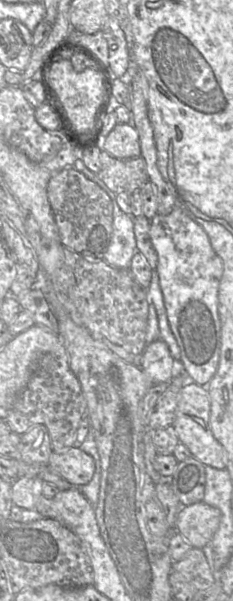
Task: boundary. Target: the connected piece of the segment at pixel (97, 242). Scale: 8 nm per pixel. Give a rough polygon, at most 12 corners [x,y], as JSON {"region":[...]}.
{"region":[[74,167],[49,180],[62,245],[103,260],[108,194]]}

